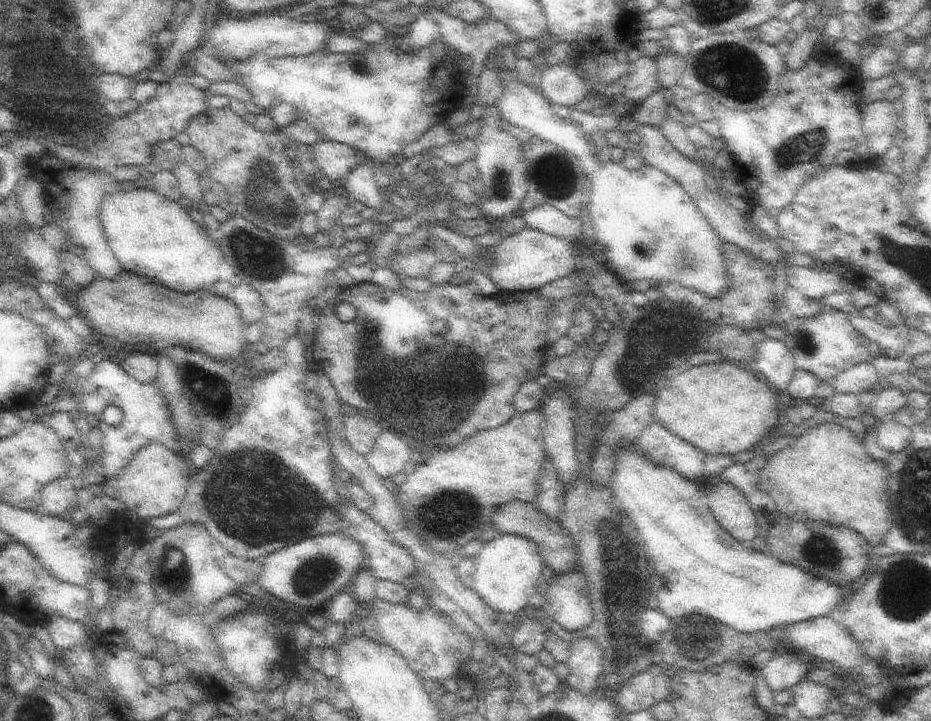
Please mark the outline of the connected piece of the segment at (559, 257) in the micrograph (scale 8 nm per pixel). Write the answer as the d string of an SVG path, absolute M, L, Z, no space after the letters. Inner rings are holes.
M527 227L504 237L498 246L490 247L484 252L485 261L490 268L488 276L504 292L540 291L547 284L554 284L558 279L568 277L576 271L576 248L578 245L574 242Z

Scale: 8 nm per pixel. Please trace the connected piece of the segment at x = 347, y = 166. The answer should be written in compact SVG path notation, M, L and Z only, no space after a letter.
M330 140L318 141L312 147L312 156L322 173L330 180L346 180L348 174L369 157L358 148Z

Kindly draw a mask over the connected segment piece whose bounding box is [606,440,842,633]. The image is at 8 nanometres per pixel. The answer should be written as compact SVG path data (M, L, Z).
M626 440L626 446L624 446L624 448L626 448L626 450L624 450L622 458L618 460L618 464L614 466L614 472L611 473L611 478L608 482L610 486L606 486L606 488L610 488L611 498L618 498L618 500L622 502L622 506L624 506L624 510L626 510L626 515L628 515L631 522L635 524L636 533L644 543L645 551L648 554L648 560L650 560L650 563L652 563L654 567L655 573L650 578L652 584L651 590L654 591L654 593L649 597L649 604L647 604L647 606L652 609L660 609L670 620L674 620L674 618L684 618L690 616L690 614L699 614L712 618L712 620L718 620L718 622L726 624L726 626L735 628L738 632L743 633L768 631L780 625L792 625L798 621L807 621L818 617L830 617L830 614L832 614L840 603L840 600L842 600L842 594L840 594L840 590L838 590L838 588L842 587L839 587L838 584L834 584L834 582L830 582L830 580L816 578L814 574L810 574L810 572L806 572L806 570L802 570L802 568L794 564L782 562L782 560L778 560L773 553L762 554L762 552L754 550L753 547L748 548L742 546L742 543L736 540L731 534L728 534L728 532L720 526L716 518L714 518L708 506L706 493L702 492L696 483L688 480L688 478L684 478L682 474L678 474L678 472L672 470L670 466L656 464L653 459L644 456L636 447L636 442L630 442L630 444L628 444L628 440Z

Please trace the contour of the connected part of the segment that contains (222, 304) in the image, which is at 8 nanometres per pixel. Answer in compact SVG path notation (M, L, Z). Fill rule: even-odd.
M122 270L122 274L118 278L102 278L96 274L94 280L88 284L88 286L80 286L80 290L76 295L73 295L73 303L78 309L78 312L83 315L93 330L97 330L102 335L113 336L118 338L121 342L128 344L128 346L133 346L135 344L146 343L154 344L156 349L159 352L168 350L172 346L182 346L182 348L188 348L188 350L194 350L194 352L202 352L202 354L208 354L212 356L214 360L227 360L228 358L234 359L239 357L248 357L248 354L245 352L246 348L248 349L248 340L246 338L245 330L247 328L244 318L242 318L238 306L231 299L223 298L218 296L218 294L211 294L210 292L194 292L194 293L183 293L182 291L174 291L162 284L159 284L157 281L151 280L150 278L145 277L144 275L138 275L129 273L126 270Z

